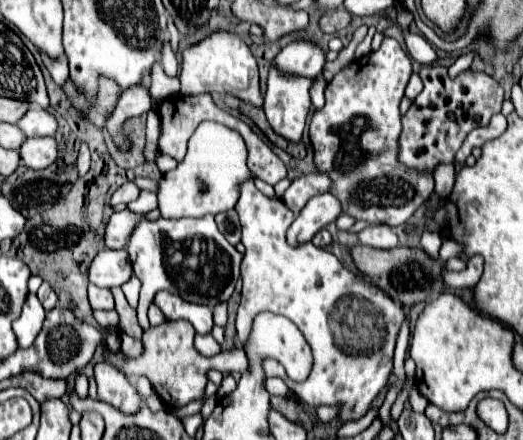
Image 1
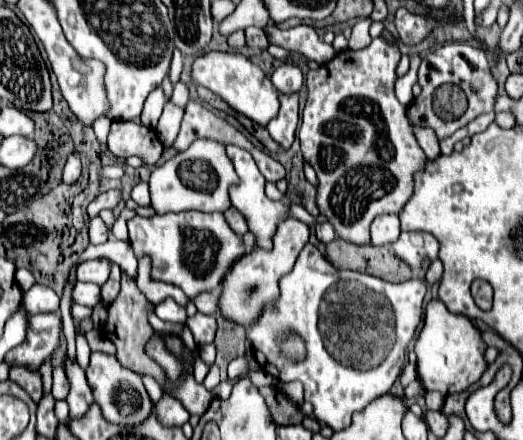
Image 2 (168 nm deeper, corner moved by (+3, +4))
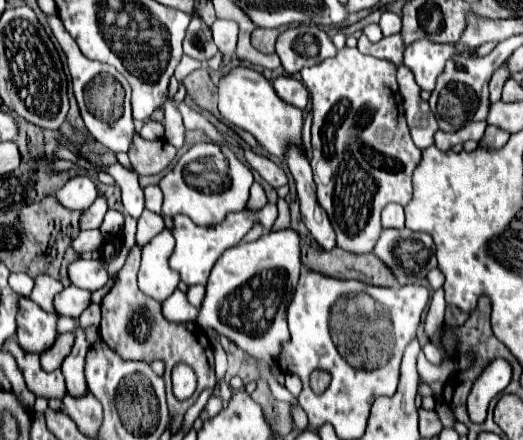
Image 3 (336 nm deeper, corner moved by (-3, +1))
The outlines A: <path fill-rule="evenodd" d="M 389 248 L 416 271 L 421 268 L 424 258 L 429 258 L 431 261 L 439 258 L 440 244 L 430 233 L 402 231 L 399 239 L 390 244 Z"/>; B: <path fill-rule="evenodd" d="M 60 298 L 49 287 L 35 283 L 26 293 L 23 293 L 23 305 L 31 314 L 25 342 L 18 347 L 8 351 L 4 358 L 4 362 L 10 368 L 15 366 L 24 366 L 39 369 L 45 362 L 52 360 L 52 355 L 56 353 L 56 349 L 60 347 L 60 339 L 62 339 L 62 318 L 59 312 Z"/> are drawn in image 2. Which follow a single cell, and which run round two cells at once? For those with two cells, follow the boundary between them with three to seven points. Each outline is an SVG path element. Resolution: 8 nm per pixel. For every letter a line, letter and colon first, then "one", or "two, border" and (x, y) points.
A: one
B: two, border (58, 312), (46, 311), (31, 315)

